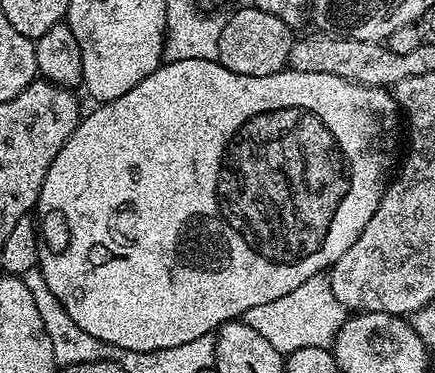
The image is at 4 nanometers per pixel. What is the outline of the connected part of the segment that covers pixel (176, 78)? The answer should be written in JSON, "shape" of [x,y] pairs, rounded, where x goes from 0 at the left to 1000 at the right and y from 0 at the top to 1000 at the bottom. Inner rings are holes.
{"shape":[[[411,161],[409,166],[379,166],[347,204],[338,204],[301,247],[274,257],[253,273],[234,273],[221,290],[193,308],[186,327],[172,343],[172,354],[145,386],[136,418],[108,450],[108,472],[99,483],[99,504],[85,528],[80,555],[80,592],[90,619],[94,662],[85,689],[85,713],[92,721],[99,751],[108,751],[108,772],[145,815],[154,847],[200,890],[200,901],[218,901],[218,912],[237,912],[246,922],[269,928],[278,938],[299,938],[301,944],[356,944],[375,933],[411,933],[411,922],[430,922],[439,912],[457,912],[457,901],[490,895],[517,863],[533,863],[552,855],[570,831],[589,826],[595,815],[614,815],[621,804],[641,804],[641,794],[660,794],[660,783],[678,783],[687,761],[715,751],[715,740],[726,735],[747,735],[825,643],[825,622],[844,611],[844,590],[862,579],[862,558],[871,558],[876,528],[885,520],[885,501],[899,485],[899,458],[906,453],[903,434],[894,426],[894,357],[913,338],[917,327],[917,287],[913,265],[903,260],[892,239],[874,231],[828,231],[823,220],[789,214],[779,204],[766,204],[752,193],[678,193],[669,185],[644,188],[639,198],[625,198],[621,209],[589,209],[586,204],[559,204],[513,182],[506,166],[478,166],[476,161]]]}

